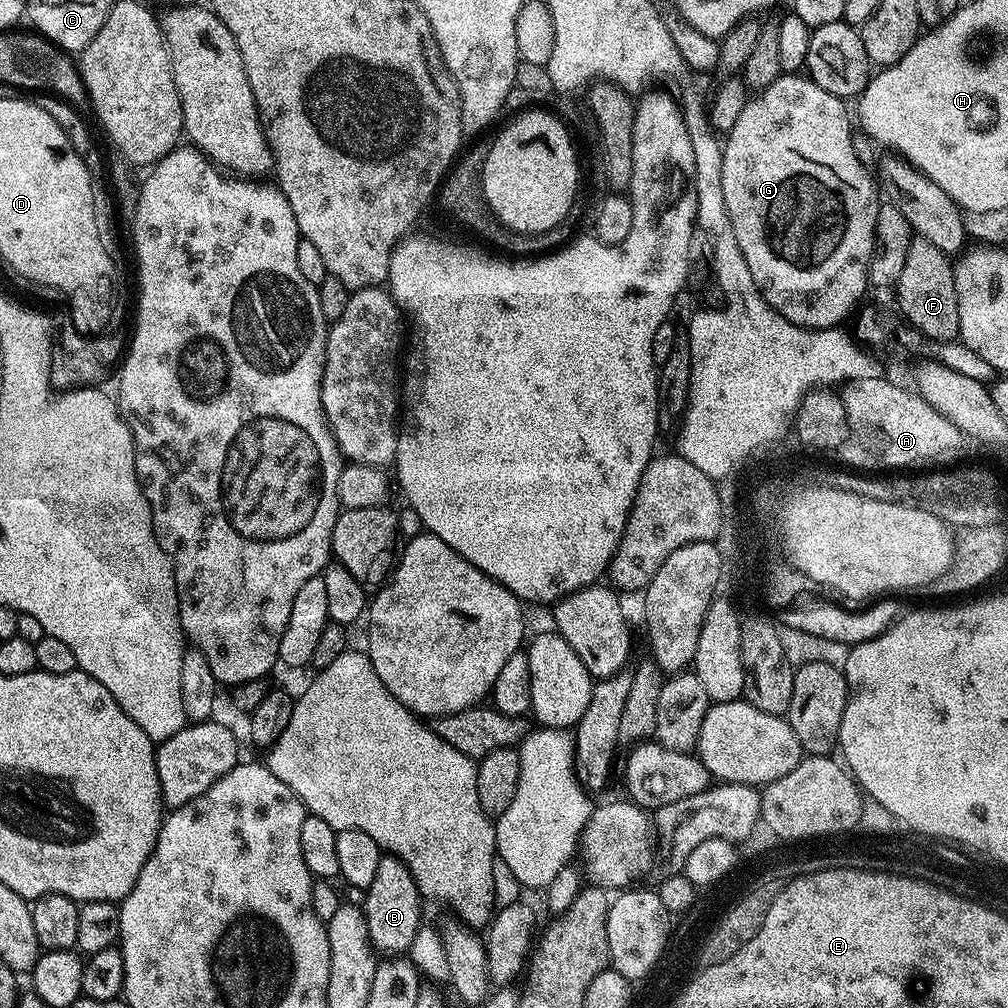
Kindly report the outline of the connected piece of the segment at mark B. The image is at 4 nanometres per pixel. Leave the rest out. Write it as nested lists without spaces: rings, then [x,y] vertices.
[[[381,855],[374,882],[364,893],[364,917],[370,930],[370,942],[384,958],[400,958],[411,953],[412,943],[422,926],[420,920],[422,897],[408,867],[398,857]]]

